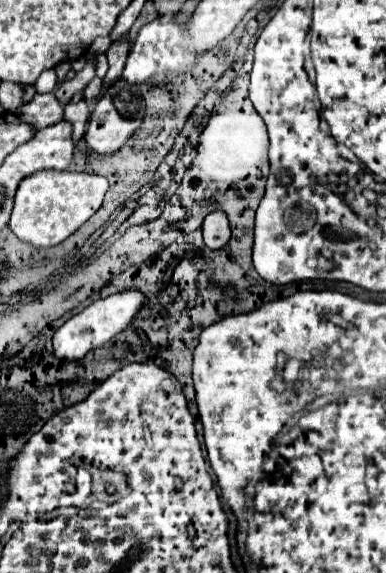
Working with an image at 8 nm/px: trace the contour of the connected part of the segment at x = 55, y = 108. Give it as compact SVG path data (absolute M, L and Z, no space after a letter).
M36 93L28 103L24 103L18 109L18 117L26 123L30 123L36 129L50 127L58 121L62 121L64 109L58 105L58 99L54 93Z

